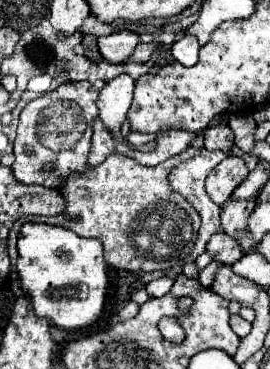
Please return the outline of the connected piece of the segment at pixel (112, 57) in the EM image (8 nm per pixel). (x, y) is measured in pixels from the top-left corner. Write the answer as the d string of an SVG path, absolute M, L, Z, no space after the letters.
M120 30L120 32L98 38L98 48L102 56L112 64L126 62L132 56L136 44L138 44L138 34L130 30Z

